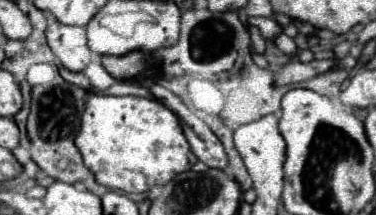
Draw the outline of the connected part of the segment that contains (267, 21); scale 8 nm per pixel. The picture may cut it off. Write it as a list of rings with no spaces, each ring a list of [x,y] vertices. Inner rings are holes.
[[[256,17],[256,23],[250,23],[250,25],[256,25],[260,29],[262,37],[268,41],[274,41],[276,35],[282,33],[282,25],[272,17]]]

